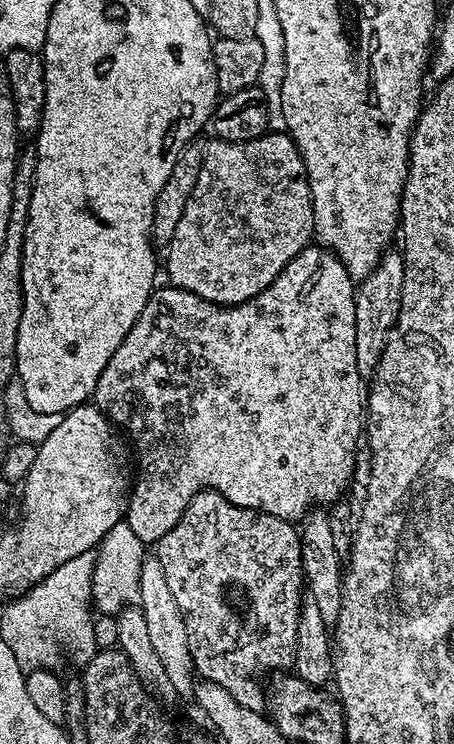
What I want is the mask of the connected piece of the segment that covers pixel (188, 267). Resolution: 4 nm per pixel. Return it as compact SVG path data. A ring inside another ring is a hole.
M269 131L246 142L209 140L209 144L203 145L198 183L190 194L190 202L186 202L186 210L182 210L174 238L166 246L167 283L211 304L231 306L262 294L284 267L313 243L314 206L302 154L287 132Z

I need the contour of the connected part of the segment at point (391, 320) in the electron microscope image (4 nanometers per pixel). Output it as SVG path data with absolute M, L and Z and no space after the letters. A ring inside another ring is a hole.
M388 250L380 257L376 271L363 277L356 288L354 306L354 354L358 358L361 377L371 378L382 358L382 350L389 336L393 335L396 319L400 313L402 282L404 281L404 258L399 251Z

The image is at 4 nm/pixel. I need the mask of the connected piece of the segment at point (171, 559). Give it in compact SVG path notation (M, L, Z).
M200 492L192 499L190 506L186 506L180 521L155 545L154 555L162 562L162 570L166 570L166 582L170 585L172 593L174 593L174 602L178 602L178 610L182 610L184 615L186 634L190 638L192 666L195 675L201 681L222 686L222 690L229 692L242 706L246 706L255 712L264 712L266 708L266 692L265 689L264 692L260 689L260 684L255 680L255 676L259 672L268 672L271 668L278 668L274 670L291 669L296 659L298 622L300 621L302 607L300 587L302 590L306 584L306 577L302 571L300 558L300 534L297 525L291 520L283 520L274 514L255 512L249 508L234 506L226 498L222 498L222 494L217 492Z

